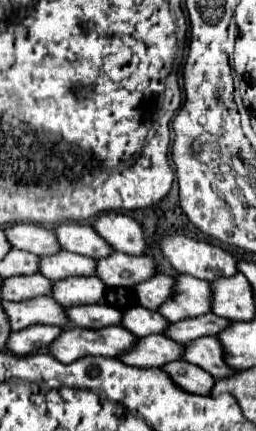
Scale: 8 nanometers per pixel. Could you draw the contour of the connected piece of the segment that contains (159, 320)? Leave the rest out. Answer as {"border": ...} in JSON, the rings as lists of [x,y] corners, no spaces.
{"border":[[[136,306],[124,312],[122,326],[132,330],[132,334],[136,334],[138,338],[146,338],[150,334],[164,334],[170,322],[160,312]]]}

